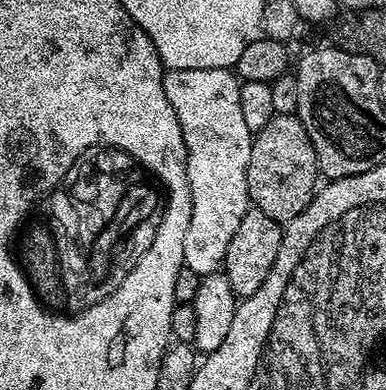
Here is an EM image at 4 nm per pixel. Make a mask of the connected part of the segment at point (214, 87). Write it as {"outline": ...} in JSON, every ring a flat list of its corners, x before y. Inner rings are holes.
{"outline":[[182,68,165,73,166,98,178,116,188,153,190,180,190,229,186,232,184,264,195,274,217,273,223,267,226,248,250,208,246,164,254,132,242,116,241,79,231,69]]}

